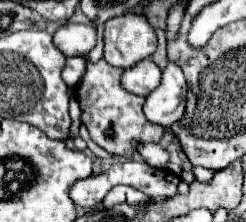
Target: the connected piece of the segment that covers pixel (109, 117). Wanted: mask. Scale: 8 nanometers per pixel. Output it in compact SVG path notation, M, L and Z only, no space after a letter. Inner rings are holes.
M103 58L99 62L87 60L85 74L75 86L75 96L81 106L81 122L87 126L91 140L105 148L109 154L131 156L137 152L137 144L157 144L163 136L163 128L145 118L143 96L131 94L121 88L121 72L123 68L113 68L111 64L105 64Z

